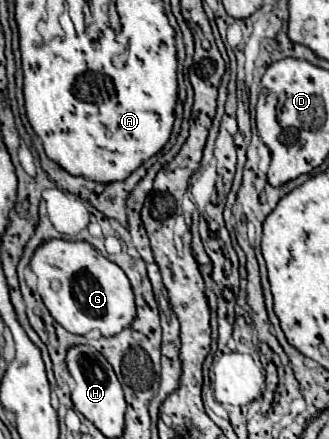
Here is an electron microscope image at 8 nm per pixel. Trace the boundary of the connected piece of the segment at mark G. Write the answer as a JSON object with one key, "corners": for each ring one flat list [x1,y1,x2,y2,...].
{"corners":[[62,238,44,240,30,258,30,270,38,278,38,294,42,296,42,302,46,304,48,312,58,324,62,324,72,334,86,334,88,330,98,328,102,336,114,336,120,330,128,328,136,316,134,294,132,294,132,286,126,274,122,272,120,266,116,266,114,262,98,254,88,242,76,242,76,240,70,242]]}

